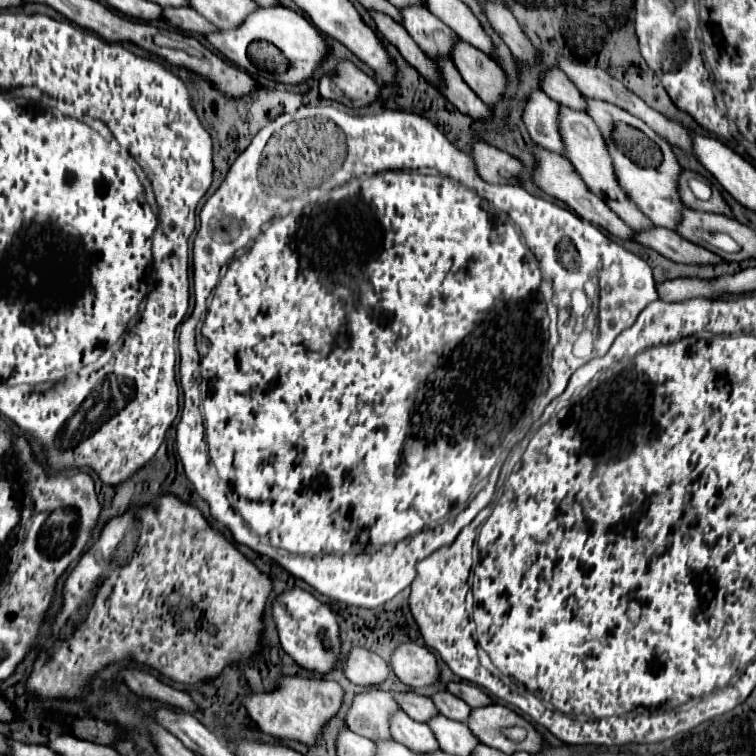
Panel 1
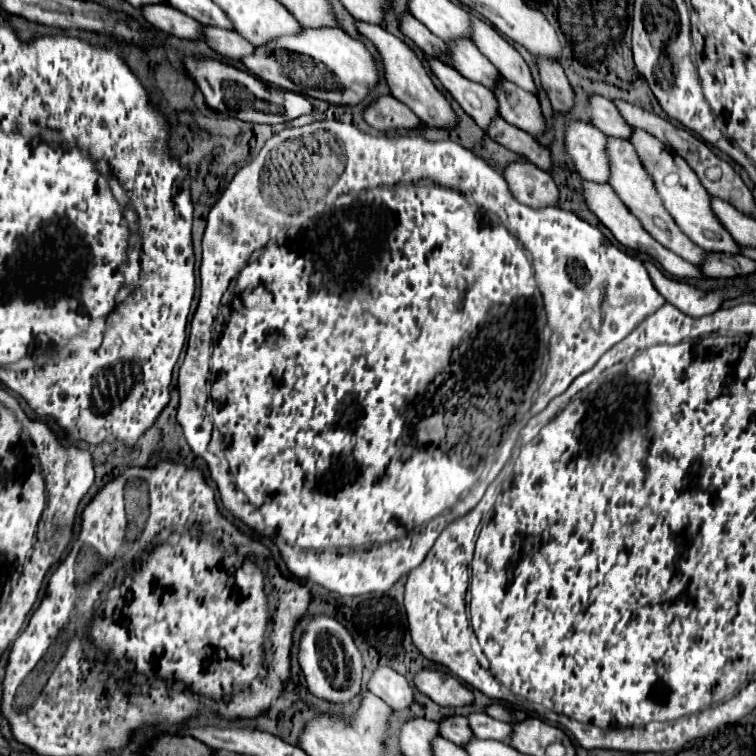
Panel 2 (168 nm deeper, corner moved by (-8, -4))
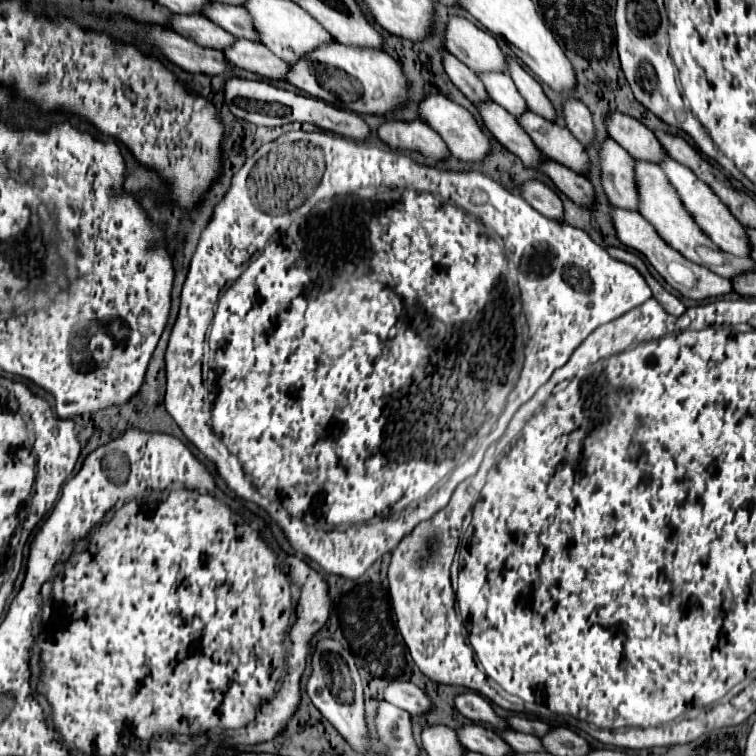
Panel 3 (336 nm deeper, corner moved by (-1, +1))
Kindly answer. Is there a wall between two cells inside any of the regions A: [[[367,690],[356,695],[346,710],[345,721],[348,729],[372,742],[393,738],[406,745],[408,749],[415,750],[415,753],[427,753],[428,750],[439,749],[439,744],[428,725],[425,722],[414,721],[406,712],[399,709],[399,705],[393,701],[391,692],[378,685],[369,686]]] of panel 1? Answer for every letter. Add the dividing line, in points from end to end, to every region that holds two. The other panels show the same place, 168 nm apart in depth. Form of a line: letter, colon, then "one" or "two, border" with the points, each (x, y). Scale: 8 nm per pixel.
A: two, border (398, 709), (388, 717), (388, 729), (391, 737)

